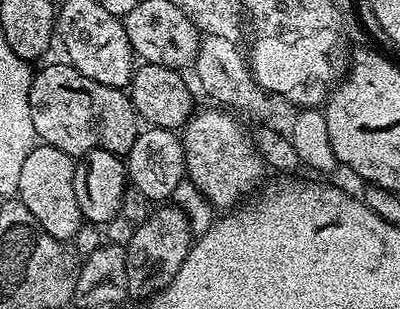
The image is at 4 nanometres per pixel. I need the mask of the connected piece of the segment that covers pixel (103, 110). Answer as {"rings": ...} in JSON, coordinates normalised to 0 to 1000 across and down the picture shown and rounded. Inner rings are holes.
{"rings":[[[168,197],[130,204],[83,239],[75,275],[75,382],[85,388],[90,447],[103,466],[183,508],[228,489],[273,489],[303,508],[318,505],[355,421],[355,388],[340,369],[340,346],[303,285],[225,262],[225,249],[195,236],[195,223]]]}

